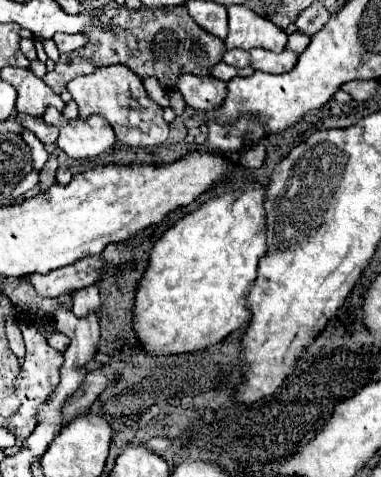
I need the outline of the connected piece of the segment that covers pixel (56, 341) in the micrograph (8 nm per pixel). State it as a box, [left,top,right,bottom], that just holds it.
[47,332,69,352]

